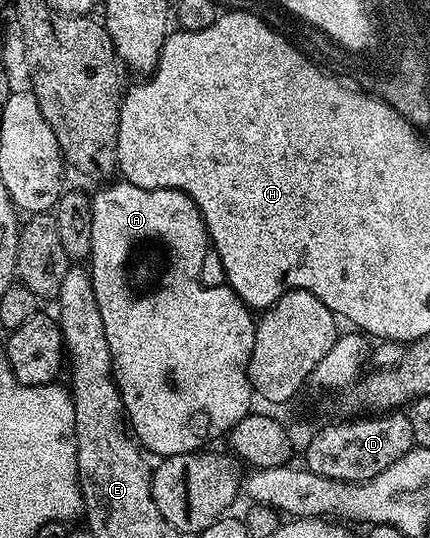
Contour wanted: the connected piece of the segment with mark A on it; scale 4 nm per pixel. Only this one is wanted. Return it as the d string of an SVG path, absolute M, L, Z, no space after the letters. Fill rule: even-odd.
M125 180L117 181L106 184L111 186L106 186L103 190L93 191L90 199L92 248L88 259L90 279L96 292L96 304L100 308L100 320L104 320L104 336L108 336L110 355L114 361L114 381L122 393L122 404L126 407L129 429L143 451L151 455L158 454L159 459L171 458L174 454L198 452L205 447L202 446L205 442L213 440L214 434L229 435L231 428L252 413L250 401L255 401L256 395L250 385L250 357L254 347L256 318L250 307L244 305L240 296L236 296L236 292L229 286L205 286L201 282L202 269L206 266L206 250L208 254L208 235L202 213L187 194L179 190L149 190Z

